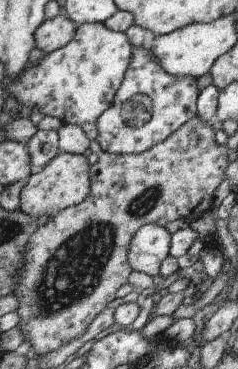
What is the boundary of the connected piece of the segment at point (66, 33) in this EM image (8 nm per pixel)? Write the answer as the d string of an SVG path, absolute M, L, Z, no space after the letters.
M65 16L46 19L35 32L36 48L47 54L66 46L75 38L77 27Z

